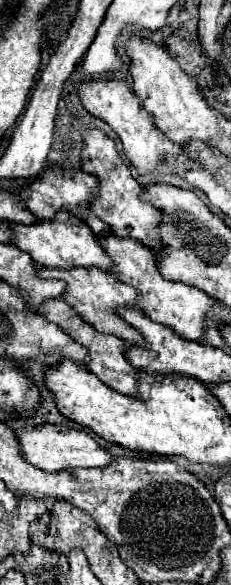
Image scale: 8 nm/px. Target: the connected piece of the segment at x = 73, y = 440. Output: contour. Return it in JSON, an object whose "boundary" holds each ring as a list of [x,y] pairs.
{"boundary":[[[44,424],[40,428],[28,428],[16,432],[24,450],[24,458],[32,462],[36,468],[46,472],[60,472],[60,470],[74,470],[74,468],[104,468],[114,462],[112,454],[102,448],[88,432],[68,428],[62,424]]]}

